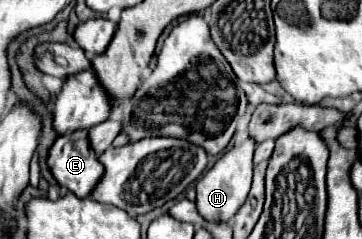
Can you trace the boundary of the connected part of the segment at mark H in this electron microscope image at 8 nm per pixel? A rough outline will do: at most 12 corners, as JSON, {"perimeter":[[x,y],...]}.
{"perimeter":[[255,141],[223,153],[195,185],[205,221],[231,221],[249,195]]}

